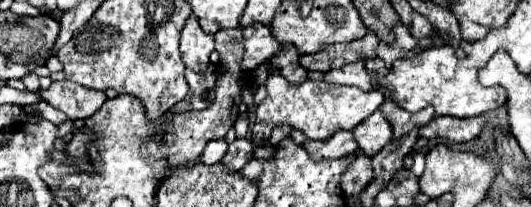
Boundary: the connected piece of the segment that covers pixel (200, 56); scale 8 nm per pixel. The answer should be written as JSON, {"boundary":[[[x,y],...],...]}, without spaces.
{"boundary":[[[191,17],[181,33],[181,49],[185,67],[195,73],[203,73],[209,69],[209,55],[215,49],[215,39],[205,35],[197,19]]]}

